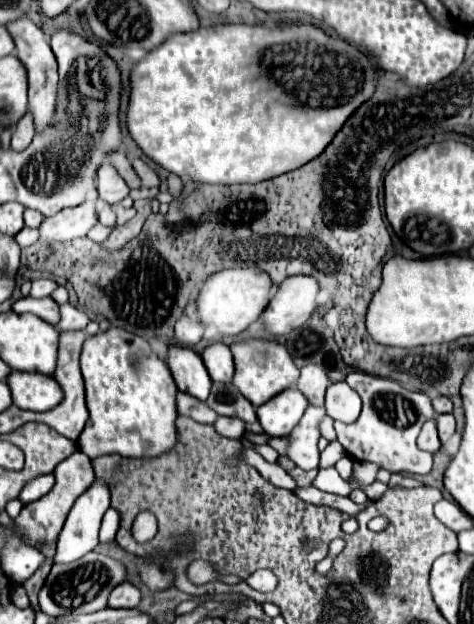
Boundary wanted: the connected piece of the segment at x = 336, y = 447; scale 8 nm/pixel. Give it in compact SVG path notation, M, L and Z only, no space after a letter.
M332 441L320 453L320 468L327 468L334 466L337 461L346 455L346 451L338 441Z

